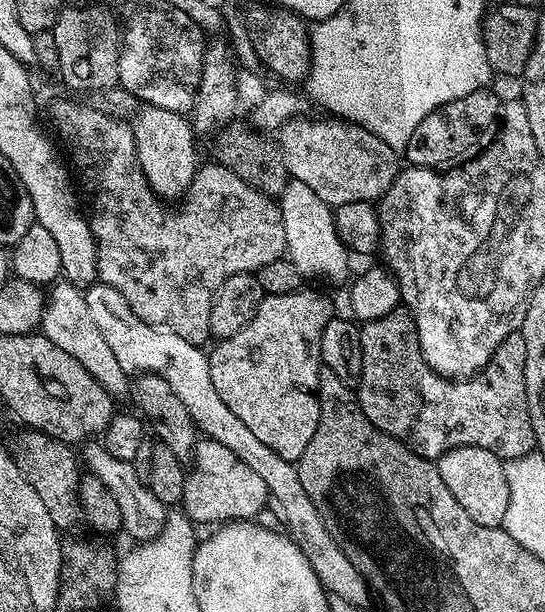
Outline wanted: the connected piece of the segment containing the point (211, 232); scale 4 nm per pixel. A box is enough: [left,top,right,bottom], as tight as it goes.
[52,98,286,347]

